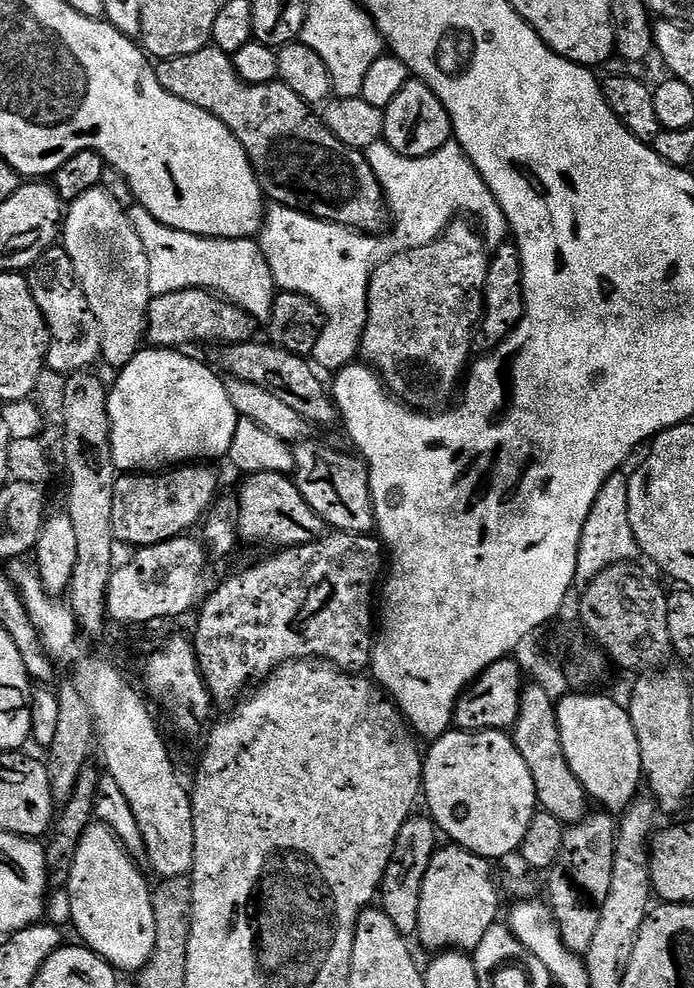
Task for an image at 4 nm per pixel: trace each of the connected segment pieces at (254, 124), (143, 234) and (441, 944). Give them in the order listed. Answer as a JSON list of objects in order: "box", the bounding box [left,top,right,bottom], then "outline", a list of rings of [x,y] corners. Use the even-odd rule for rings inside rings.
[{"box":[155,46,390,234],"outline":[[[209,46],[207,48],[203,48],[202,50],[198,50],[198,54],[190,54],[189,56],[183,56],[182,58],[170,58],[169,60],[159,61],[159,63],[155,65],[155,69],[158,82],[162,82],[162,90],[166,90],[170,94],[174,94],[174,98],[182,98],[182,102],[190,102],[194,106],[198,106],[202,110],[206,110],[209,114],[211,114],[211,116],[213,116],[214,118],[218,118],[221,122],[223,122],[230,130],[230,134],[234,134],[234,138],[238,138],[238,142],[242,142],[242,150],[246,150],[246,154],[250,158],[250,162],[252,163],[252,169],[254,170],[254,174],[256,175],[256,181],[260,183],[260,189],[264,191],[265,197],[267,197],[267,199],[271,201],[273,205],[282,208],[293,208],[294,210],[298,210],[299,212],[306,213],[306,215],[308,216],[316,216],[319,218],[319,220],[325,220],[326,222],[330,222],[331,224],[341,224],[342,226],[346,226],[347,228],[351,228],[357,232],[362,232],[365,234],[379,233],[378,230],[380,227],[383,226],[384,220],[386,224],[386,217],[389,215],[390,208],[389,205],[386,203],[386,200],[384,204],[384,188],[382,185],[380,185],[380,180],[378,177],[376,177],[376,172],[374,169],[372,169],[371,162],[368,161],[366,157],[364,157],[367,155],[365,155],[365,153],[359,148],[351,148],[350,146],[346,146],[342,142],[338,142],[338,138],[335,136],[335,134],[333,134],[333,132],[331,132],[329,128],[324,125],[323,119],[321,119],[321,117],[317,115],[317,113],[316,116],[314,113],[312,113],[315,112],[313,105],[307,104],[302,98],[298,98],[298,94],[294,94],[294,90],[290,90],[288,86],[279,82],[273,82],[271,84],[247,84],[247,82],[244,81],[244,79],[240,77],[238,73],[236,73],[236,67],[232,65],[232,57],[227,56],[227,54],[225,54],[222,49],[215,46]]]},{"box":[127,206,278,322],"outline":[[[139,206],[129,207],[127,214],[134,230],[138,230],[138,238],[142,238],[142,246],[150,262],[150,290],[153,296],[170,294],[174,290],[186,290],[187,288],[207,288],[208,291],[232,301],[257,322],[266,322],[270,318],[278,289],[274,282],[274,274],[270,270],[270,262],[266,262],[264,251],[260,249],[255,239],[219,240],[209,236],[186,234],[182,230],[174,230],[158,222],[145,208]]]},{"box":[415,842,500,954],"outline":[[[451,842],[437,847],[430,858],[430,870],[422,878],[422,898],[418,902],[418,926],[415,939],[432,954],[449,950],[474,950],[486,930],[497,923],[500,912],[500,892],[492,877],[493,865],[482,856],[467,852]]]}]

